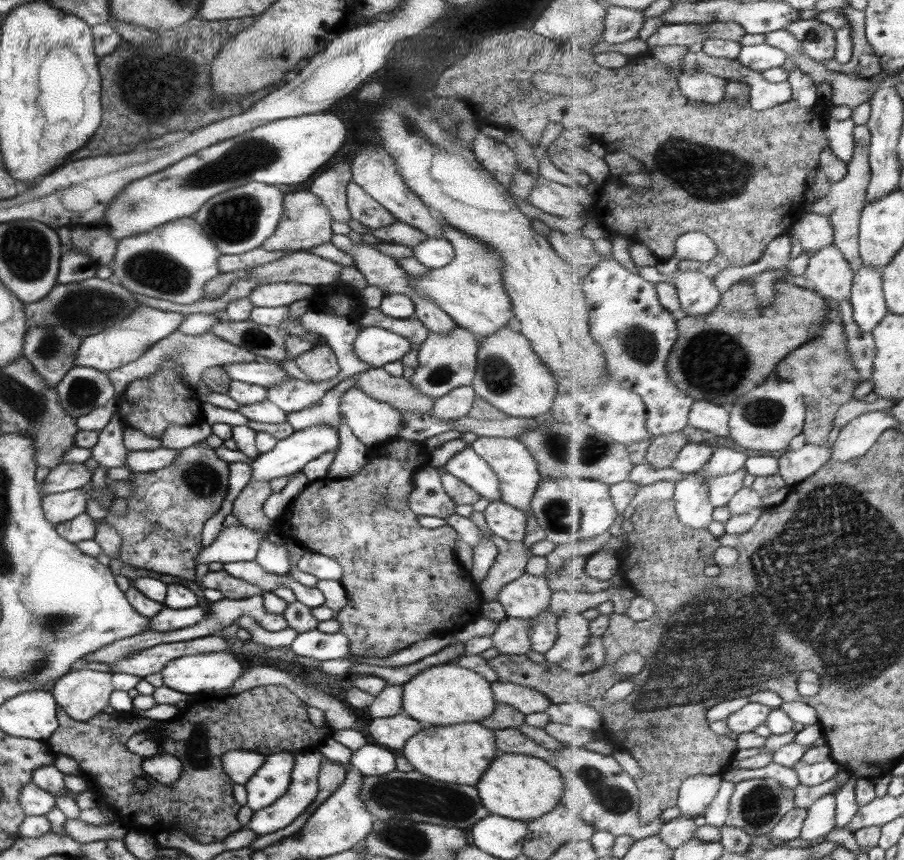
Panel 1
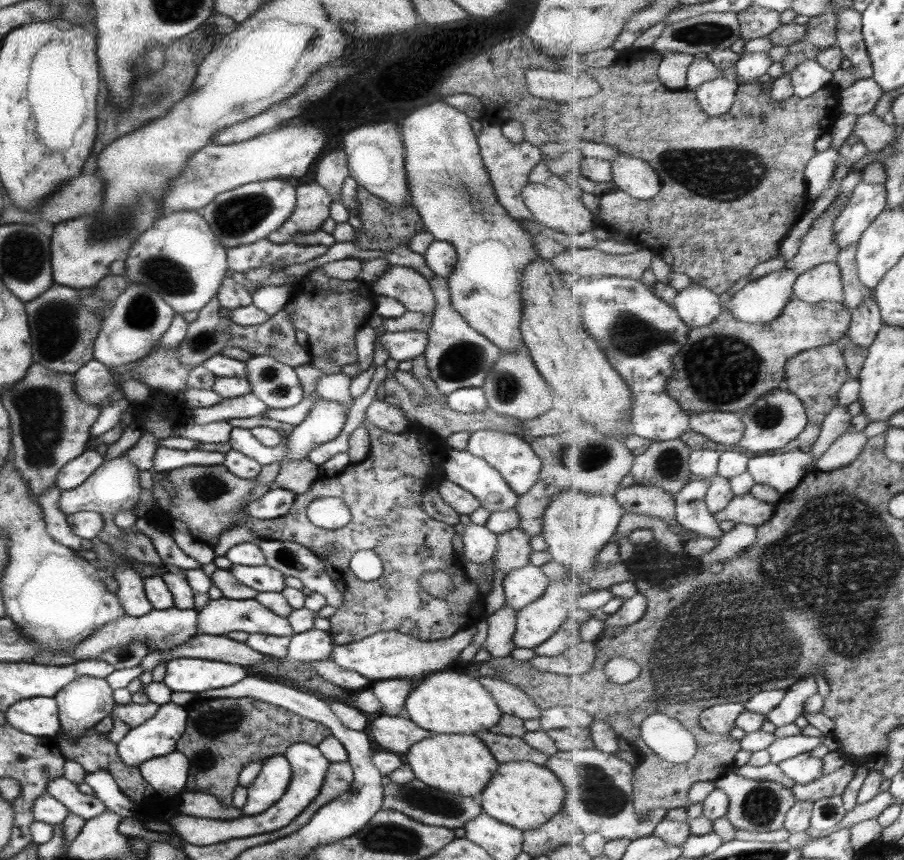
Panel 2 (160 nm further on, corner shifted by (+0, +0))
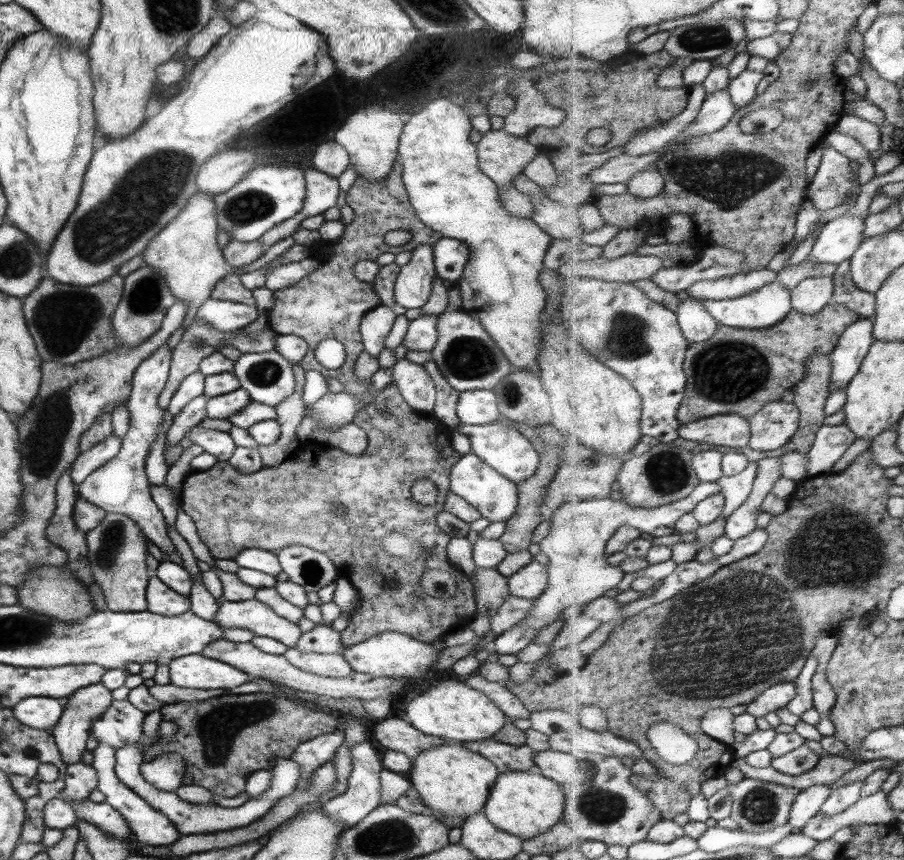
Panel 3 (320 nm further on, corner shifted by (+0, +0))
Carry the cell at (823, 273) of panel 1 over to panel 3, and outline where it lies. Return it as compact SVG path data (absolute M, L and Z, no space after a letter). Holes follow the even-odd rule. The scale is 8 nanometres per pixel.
M812 277L792 290L792 307L803 314L817 314L833 300L833 277Z

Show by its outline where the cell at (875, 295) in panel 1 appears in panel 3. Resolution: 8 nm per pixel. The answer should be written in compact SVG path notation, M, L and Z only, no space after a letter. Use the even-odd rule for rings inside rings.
M860 317L842 334L835 350L830 354L833 365L832 391L846 389L851 379L859 372L861 364L876 341L873 329L873 318Z

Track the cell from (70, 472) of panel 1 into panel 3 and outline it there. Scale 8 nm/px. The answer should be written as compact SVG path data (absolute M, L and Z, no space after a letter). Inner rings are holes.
M111 434L94 444L87 452L79 454L70 467L73 484L80 485L94 470L109 462L118 453L121 439Z

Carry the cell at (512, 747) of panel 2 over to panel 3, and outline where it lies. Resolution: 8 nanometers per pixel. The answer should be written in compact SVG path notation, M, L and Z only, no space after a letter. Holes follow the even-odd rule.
M486 739L461 743L461 747L493 764L497 769L497 774L534 769L533 756L536 752L527 746L512 746Z

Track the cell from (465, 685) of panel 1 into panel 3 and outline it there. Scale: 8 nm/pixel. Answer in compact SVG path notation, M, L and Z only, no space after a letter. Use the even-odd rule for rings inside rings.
M455 677L431 686L427 692L411 700L403 717L415 730L457 744L491 739L508 720L484 694L467 687L463 680Z

